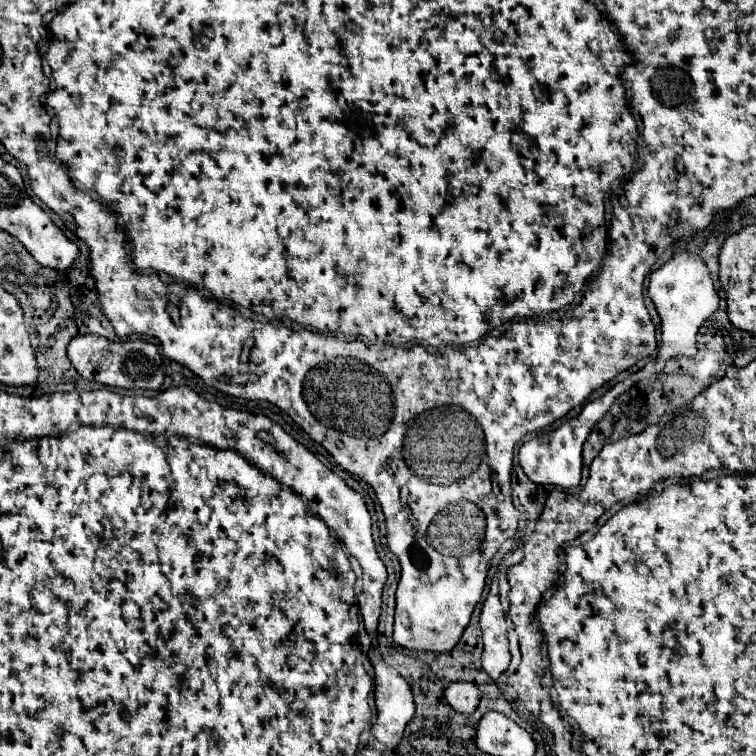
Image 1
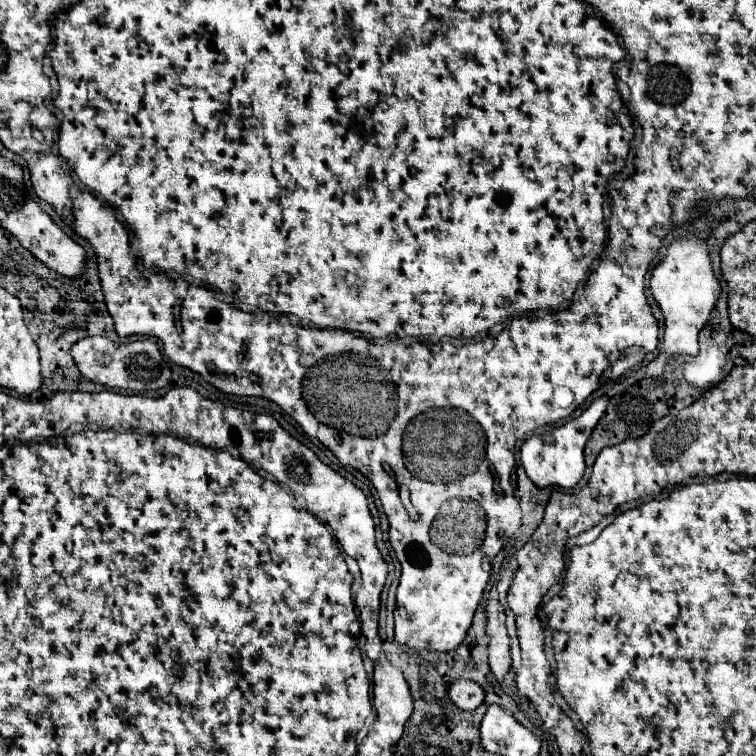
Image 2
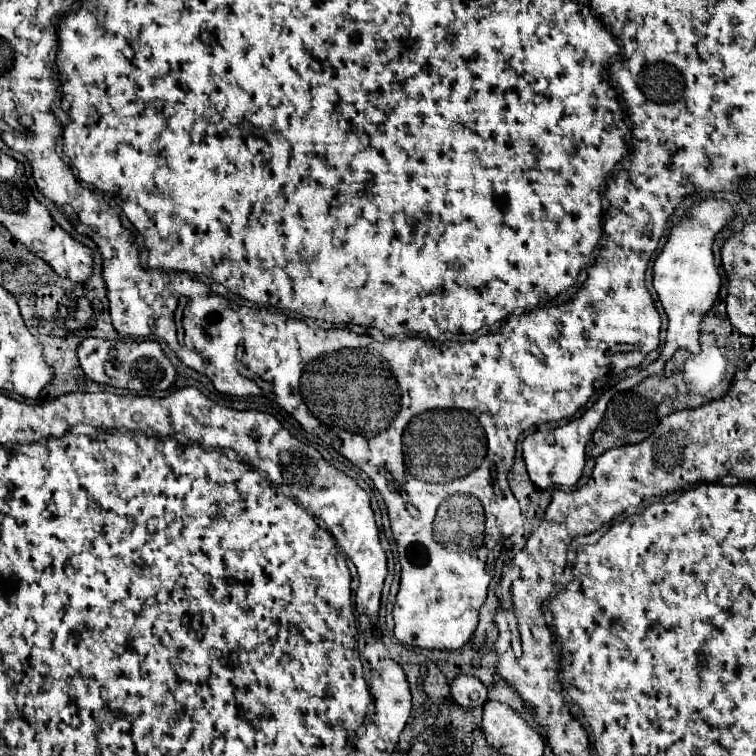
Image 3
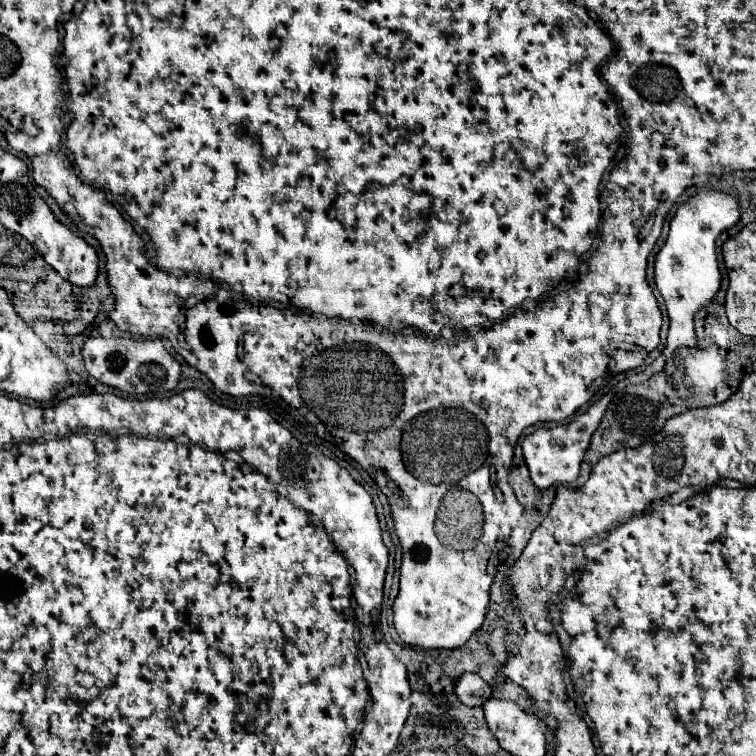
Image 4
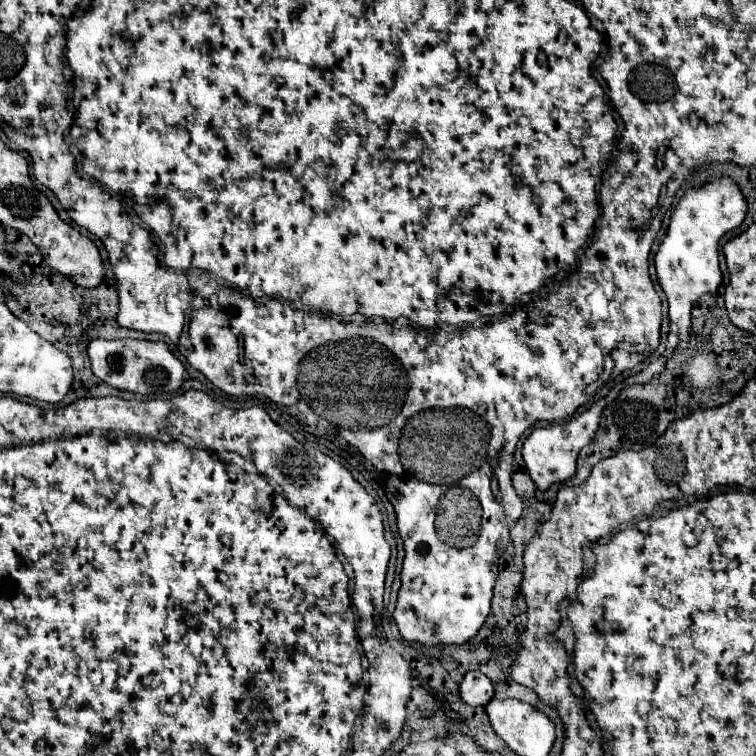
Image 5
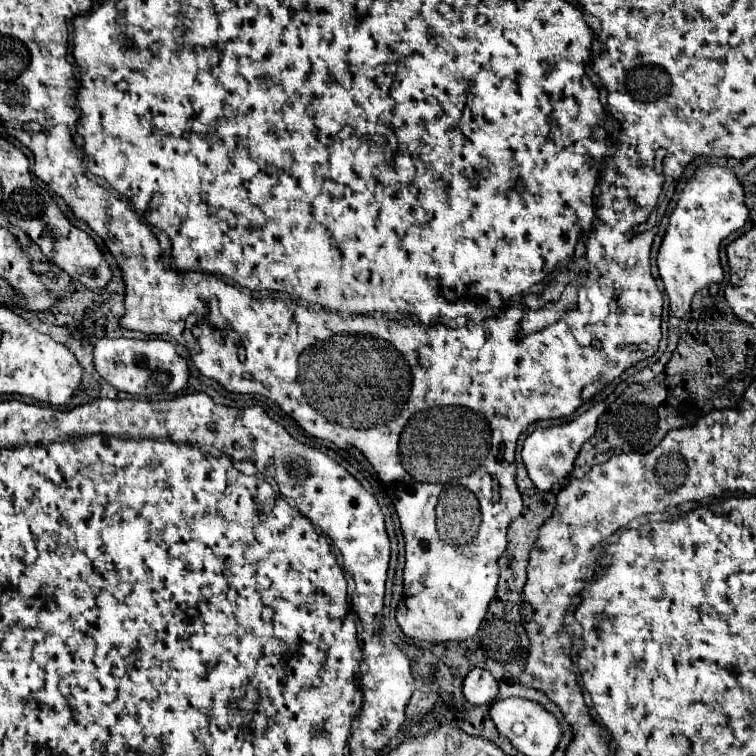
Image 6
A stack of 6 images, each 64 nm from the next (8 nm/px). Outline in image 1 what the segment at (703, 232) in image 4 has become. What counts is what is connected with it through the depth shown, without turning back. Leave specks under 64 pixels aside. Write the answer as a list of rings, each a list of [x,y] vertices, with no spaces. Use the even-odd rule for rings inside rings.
[[[686,250],[676,252],[662,268],[650,274],[648,294],[656,304],[662,320],[662,342],[658,348],[658,360],[668,360],[674,356],[696,356],[696,334],[704,320],[718,308],[720,296],[712,284],[706,262],[698,254]]]

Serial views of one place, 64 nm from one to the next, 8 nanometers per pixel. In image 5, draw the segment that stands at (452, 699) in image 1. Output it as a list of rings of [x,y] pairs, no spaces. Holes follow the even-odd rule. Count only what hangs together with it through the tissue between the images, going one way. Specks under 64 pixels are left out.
[[[472,670],[460,682],[460,696],[470,706],[486,706],[494,698],[494,684],[480,670]]]

